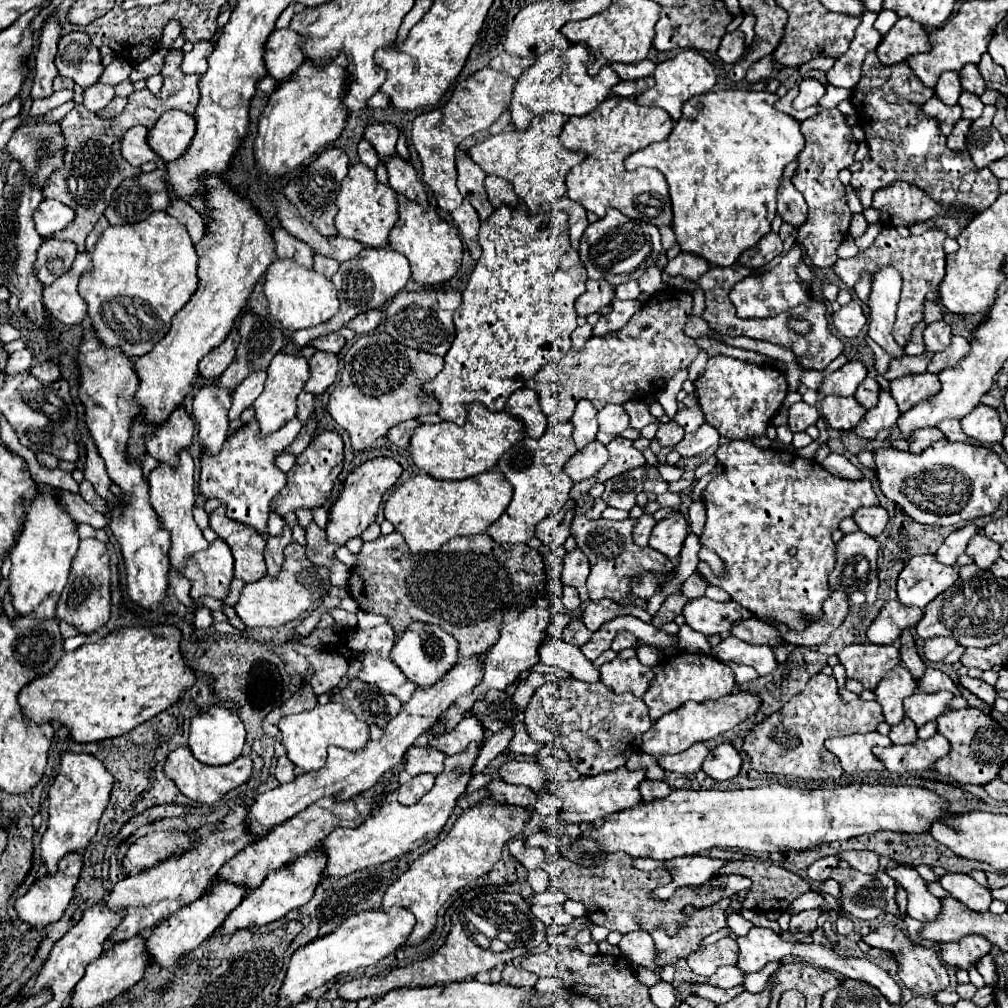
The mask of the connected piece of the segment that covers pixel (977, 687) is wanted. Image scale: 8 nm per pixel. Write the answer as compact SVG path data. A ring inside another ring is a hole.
M959 676L961 686L965 686L969 692L973 692L975 696L979 696L983 702L993 704L997 698L997 692L993 686L989 686L985 680L981 678L969 678L969 676Z

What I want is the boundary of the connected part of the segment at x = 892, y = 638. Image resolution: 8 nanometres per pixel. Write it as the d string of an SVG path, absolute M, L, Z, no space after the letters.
M897 600L887 602L879 616L867 630L867 638L873 644L895 644L905 628L915 626L923 618L923 610L915 606L903 606Z

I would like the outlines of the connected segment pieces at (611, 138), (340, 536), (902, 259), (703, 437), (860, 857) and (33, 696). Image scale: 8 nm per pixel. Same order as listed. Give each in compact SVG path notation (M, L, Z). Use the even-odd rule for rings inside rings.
M609 96L599 108L583 118L569 118L563 126L559 142L567 150L583 150L587 156L583 164L571 168L571 172L567 174L567 196L583 204L585 210L595 212L599 218L603 218L605 210L611 206L621 210L625 216L647 220L657 228L671 226L673 208L665 176L651 168L627 172L623 166L623 160L629 154L649 146L651 142L665 140L671 130L673 120L671 116L667 116L667 112L659 108L639 108L633 98L617 96Z
M373 458L373 460L367 460L365 464L361 464L359 468L355 468L345 484L343 484L343 490L337 498L337 502L333 504L331 512L329 512L329 524L327 524L327 540L335 542L335 544L345 544L347 540L355 538L355 536L361 536L363 530L375 522L377 518L377 510L381 506L381 500L383 500L383 494L385 490L389 490L401 476L401 464L397 464L393 458Z
M883 226L881 234L875 238L875 242L865 252L849 260L835 262L835 272L841 276L845 284L849 284L849 288L861 280L861 272L867 272L873 276L879 268L885 268L885 266L897 268L897 272L903 276L903 290L901 290L901 300L897 304L897 322L893 328L893 336L895 340L899 340L901 346L907 344L915 324L923 322L923 304L927 300L927 294L929 292L937 294L945 278L945 252L943 252L945 238L947 234L939 228L929 228L921 236L903 238L895 232L893 226Z
M703 424L697 432L685 434L685 438L675 446L681 456L699 456L719 442L719 432L711 424Z
M847 850L847 852L839 852L841 860L847 860L853 868L857 868L863 874L875 874L881 868L881 856L875 852L867 852L867 850Z
M171 626L157 628L121 628L109 632L103 638L85 642L73 652L65 652L53 670L31 680L19 692L19 706L23 716L35 724L59 722L69 730L69 736L77 744L97 742L105 738L115 738L119 734L131 732L141 722L147 722L161 710L169 708L179 700L179 694L195 684L193 672L185 666L179 652L181 634Z

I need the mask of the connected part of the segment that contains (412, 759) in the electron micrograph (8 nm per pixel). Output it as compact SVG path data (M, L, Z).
M411 746L407 750L407 756L405 756L407 764L405 764L405 770L407 774L411 776L417 776L417 774L439 774L445 770L445 754L439 752L437 748L415 748Z

